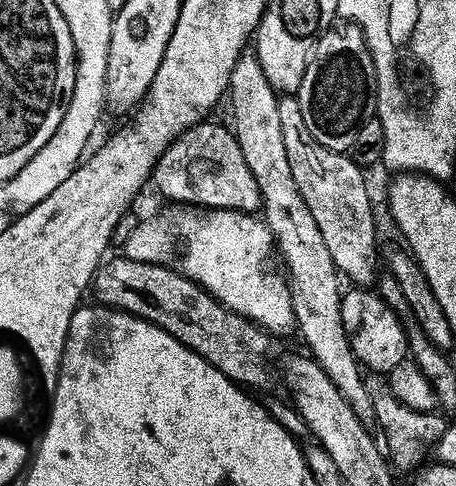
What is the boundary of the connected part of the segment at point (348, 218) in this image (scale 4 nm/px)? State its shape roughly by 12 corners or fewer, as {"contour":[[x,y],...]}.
{"contour":[[278,98],[291,177],[338,272],[377,275],[377,223],[357,163]]}

